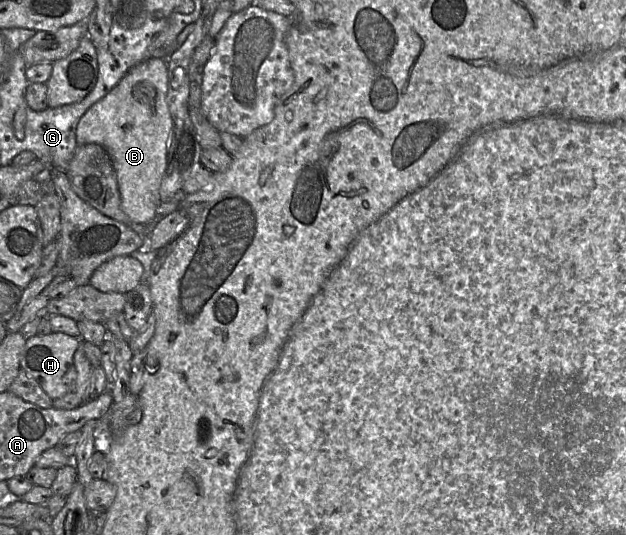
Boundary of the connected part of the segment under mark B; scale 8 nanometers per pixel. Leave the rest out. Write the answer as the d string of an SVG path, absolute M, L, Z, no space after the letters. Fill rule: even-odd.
M151 57L133 66L120 82L80 118L78 145L96 143L110 155L116 172L122 209L133 225L147 225L160 205L160 185L167 166L172 119L166 102L166 59Z

